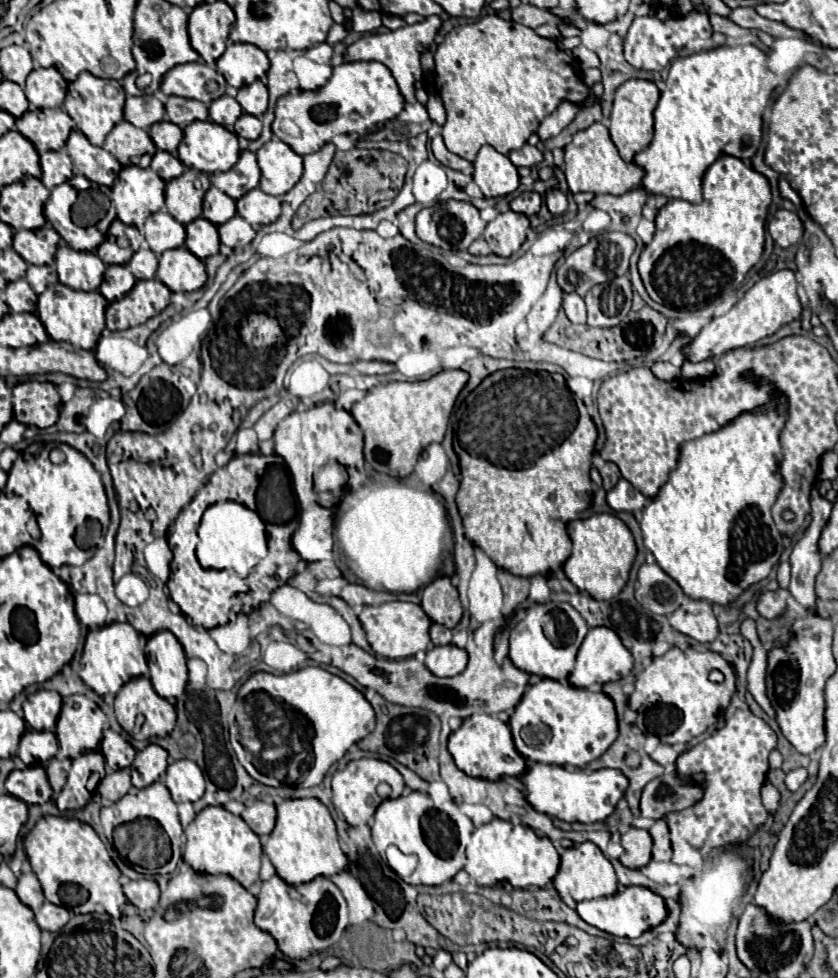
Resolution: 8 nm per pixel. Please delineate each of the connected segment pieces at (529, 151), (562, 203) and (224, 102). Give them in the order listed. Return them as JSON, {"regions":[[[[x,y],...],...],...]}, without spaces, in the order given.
{"regions":[[[[524,144],[520,150],[514,150],[508,154],[508,158],[512,160],[514,166],[536,166],[544,160],[544,154],[536,148],[536,146],[530,146],[530,144]]],[[[556,188],[556,190],[550,190],[550,192],[546,194],[546,206],[548,206],[548,210],[550,210],[554,216],[560,216],[560,214],[566,212],[568,200],[566,200],[566,196]]],[[[224,94],[222,98],[218,98],[218,100],[214,100],[210,104],[210,120],[216,122],[216,124],[222,124],[226,128],[232,128],[234,122],[240,116],[242,116],[240,104],[232,96],[228,96],[228,94]]]]}

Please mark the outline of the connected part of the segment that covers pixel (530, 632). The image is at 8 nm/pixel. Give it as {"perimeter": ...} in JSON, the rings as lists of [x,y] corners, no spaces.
{"perimeter":[[[568,602],[536,604],[528,610],[524,620],[510,626],[510,660],[516,668],[528,674],[566,682],[574,668],[576,652],[586,634],[588,626],[584,618]]]}

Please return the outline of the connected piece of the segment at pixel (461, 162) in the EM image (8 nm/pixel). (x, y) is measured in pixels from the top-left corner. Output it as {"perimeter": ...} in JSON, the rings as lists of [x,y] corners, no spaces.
{"perimeter":[[[434,136],[434,138],[432,138],[432,152],[434,152],[436,160],[438,160],[440,164],[448,166],[448,168],[454,168],[454,170],[464,172],[464,170],[468,170],[468,168],[472,166],[468,160],[464,160],[464,158],[460,158],[460,156],[452,154],[452,152],[444,146],[442,136]]]}

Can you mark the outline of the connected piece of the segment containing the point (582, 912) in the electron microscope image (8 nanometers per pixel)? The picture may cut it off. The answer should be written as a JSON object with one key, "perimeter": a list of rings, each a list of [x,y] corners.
{"perimeter":[[[640,886],[624,888],[622,894],[616,892],[614,896],[578,902],[576,912],[590,926],[594,926],[594,928],[598,928],[602,932],[608,932],[612,936],[620,936],[620,938],[638,938],[642,932],[646,932],[648,928],[658,926],[666,918],[664,900],[658,894],[654,894],[652,890],[640,888]]]}

